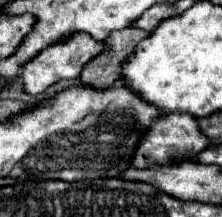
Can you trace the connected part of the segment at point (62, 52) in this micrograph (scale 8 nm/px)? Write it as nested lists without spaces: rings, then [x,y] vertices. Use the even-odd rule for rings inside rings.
[[[74,33],[74,37],[54,43],[48,49],[44,49],[42,53],[38,53],[38,57],[34,57],[32,61],[28,61],[22,67],[22,83],[24,83],[24,91],[28,95],[40,95],[44,93],[50,85],[62,81],[62,79],[74,79],[80,75],[82,67],[86,65],[86,61],[90,61],[92,57],[96,57],[102,51],[102,43],[94,41],[88,33]]]

